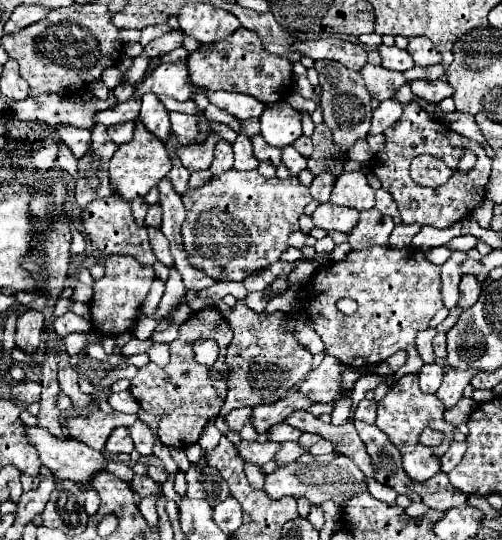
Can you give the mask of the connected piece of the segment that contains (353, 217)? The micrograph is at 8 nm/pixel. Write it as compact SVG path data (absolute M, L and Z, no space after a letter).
M322 203L318 205L318 209L312 213L312 219L314 219L314 225L320 227L320 229L326 229L326 231L344 231L348 233L352 229L354 223L358 223L358 211L354 209L342 209L338 205L332 205L332 203Z

